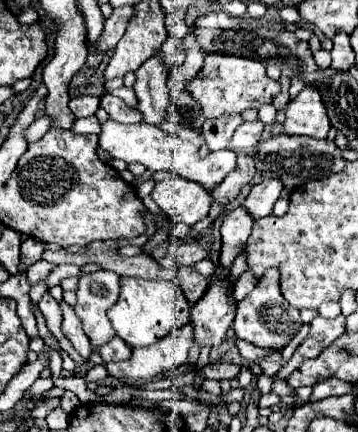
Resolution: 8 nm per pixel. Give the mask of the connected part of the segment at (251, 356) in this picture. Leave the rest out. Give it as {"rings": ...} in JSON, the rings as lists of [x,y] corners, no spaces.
{"rings":[[[232,336],[234,338],[234,344],[236,344],[239,353],[242,354],[242,358],[244,358],[244,362],[246,364],[252,364],[252,362],[258,362],[258,360],[267,358],[270,354],[274,352],[281,352],[281,350],[270,350],[260,347],[255,347],[253,344],[248,344],[244,340],[238,340],[236,336]]]}

